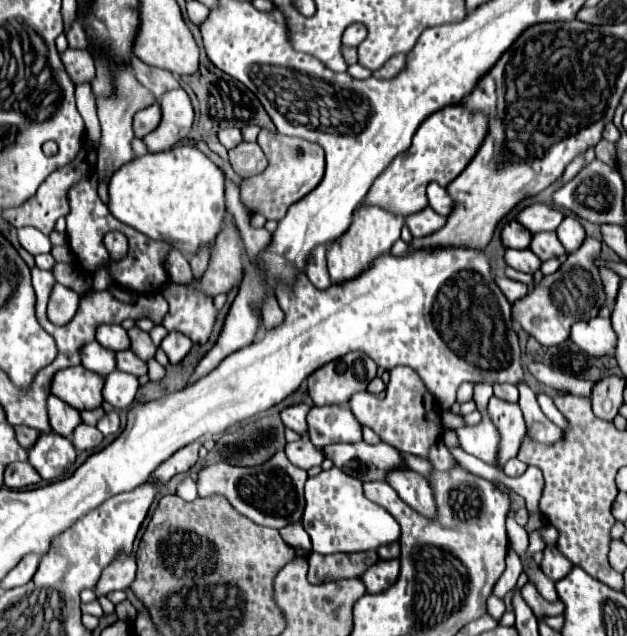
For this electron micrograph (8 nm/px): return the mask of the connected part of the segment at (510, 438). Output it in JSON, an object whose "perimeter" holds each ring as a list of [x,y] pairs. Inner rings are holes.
{"perimeter":[[[495,395],[487,403],[487,413],[493,425],[499,429],[499,449],[497,449],[497,463],[503,467],[509,459],[513,459],[519,451],[521,439],[525,435],[525,421],[523,413],[517,403],[507,403],[497,399]]]}

